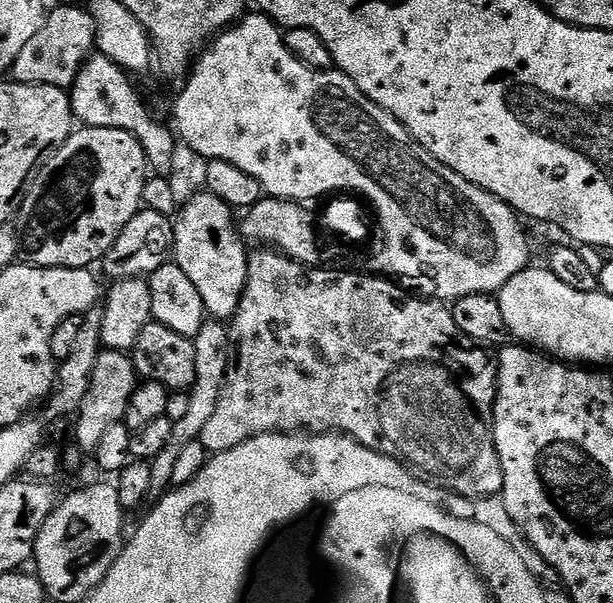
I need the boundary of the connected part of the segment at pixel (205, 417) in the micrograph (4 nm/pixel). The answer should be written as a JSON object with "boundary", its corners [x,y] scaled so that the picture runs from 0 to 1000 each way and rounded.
{"boundary":[[[336,534],[330,541],[330,547],[316,559],[316,569],[320,572],[316,580],[320,625],[307,650],[310,673],[303,678],[303,688],[282,701],[277,733],[271,733],[266,746],[256,756],[250,756],[245,765],[248,771],[248,816],[254,819],[276,814],[284,786],[284,766],[290,766],[290,753],[297,753],[297,746],[300,741],[310,740],[310,733],[326,726],[336,700],[343,700],[349,680],[356,680],[359,655],[365,650],[365,632],[372,629],[375,609],[374,546],[359,534]]]}

